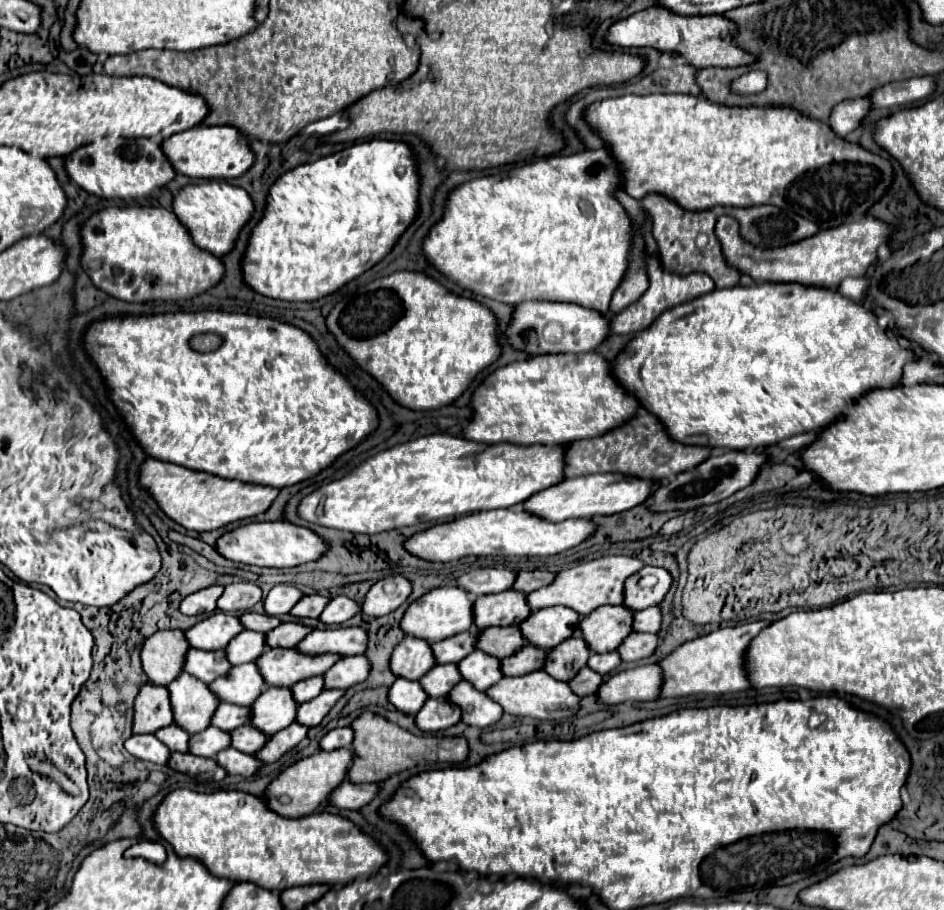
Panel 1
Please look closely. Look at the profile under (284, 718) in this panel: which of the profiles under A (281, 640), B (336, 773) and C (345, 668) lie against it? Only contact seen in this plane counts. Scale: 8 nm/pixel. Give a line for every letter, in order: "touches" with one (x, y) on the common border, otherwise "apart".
A: apart
B: apart
C: apart

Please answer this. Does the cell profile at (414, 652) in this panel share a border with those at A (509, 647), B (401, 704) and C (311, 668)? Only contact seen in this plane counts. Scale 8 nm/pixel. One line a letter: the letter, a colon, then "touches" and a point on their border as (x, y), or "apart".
A: apart
B: touches (407, 679)
C: apart

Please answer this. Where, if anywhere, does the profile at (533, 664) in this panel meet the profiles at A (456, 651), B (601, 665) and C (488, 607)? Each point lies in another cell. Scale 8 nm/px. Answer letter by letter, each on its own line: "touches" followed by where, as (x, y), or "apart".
A: apart
B: apart
C: apart

